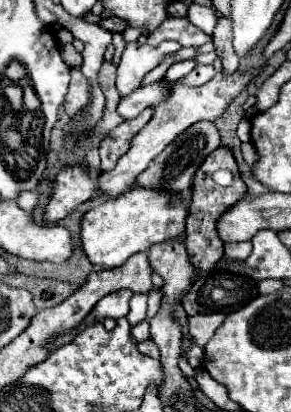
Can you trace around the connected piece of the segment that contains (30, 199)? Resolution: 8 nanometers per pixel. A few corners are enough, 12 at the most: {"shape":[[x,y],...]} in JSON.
{"shape":[[22,191],[16,203],[24,211],[38,207],[38,193]]}

